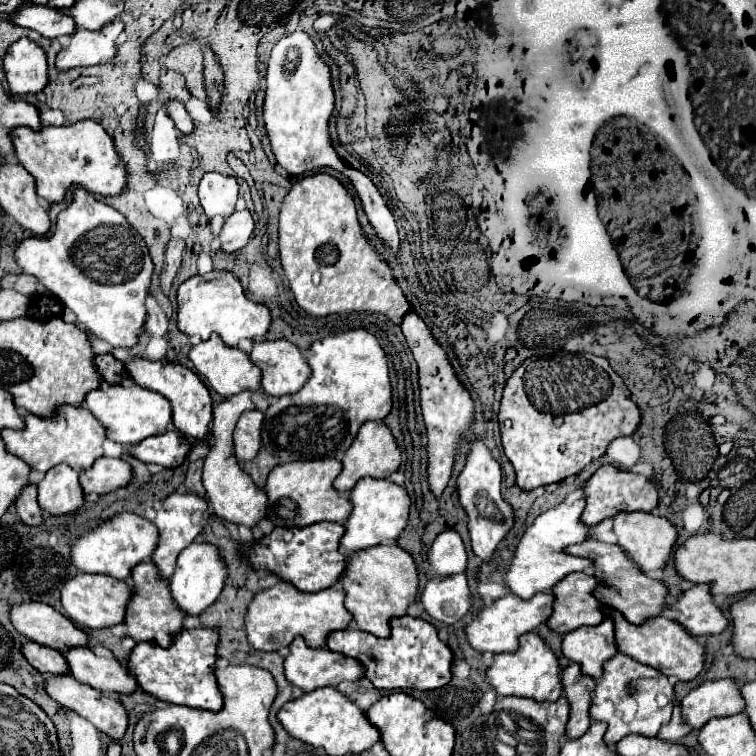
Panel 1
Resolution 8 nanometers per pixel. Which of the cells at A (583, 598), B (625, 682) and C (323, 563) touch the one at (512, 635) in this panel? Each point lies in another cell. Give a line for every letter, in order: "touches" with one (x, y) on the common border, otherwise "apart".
A: touches (552, 607)
B: apart
C: apart

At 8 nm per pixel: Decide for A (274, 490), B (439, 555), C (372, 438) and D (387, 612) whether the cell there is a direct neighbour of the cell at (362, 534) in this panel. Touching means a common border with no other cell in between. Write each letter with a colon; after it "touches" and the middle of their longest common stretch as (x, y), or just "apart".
A: touches (352, 507)
B: apart
C: touches (366, 477)
D: touches (371, 546)

